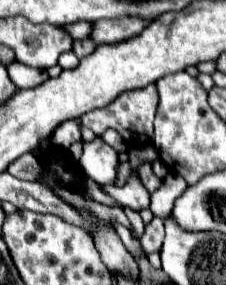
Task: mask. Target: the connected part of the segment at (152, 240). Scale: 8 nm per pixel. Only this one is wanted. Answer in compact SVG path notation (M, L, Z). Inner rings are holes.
M154 218L148 226L146 226L146 232L144 236L140 238L146 254L152 254L152 252L158 252L162 242L164 242L164 220L162 218Z

